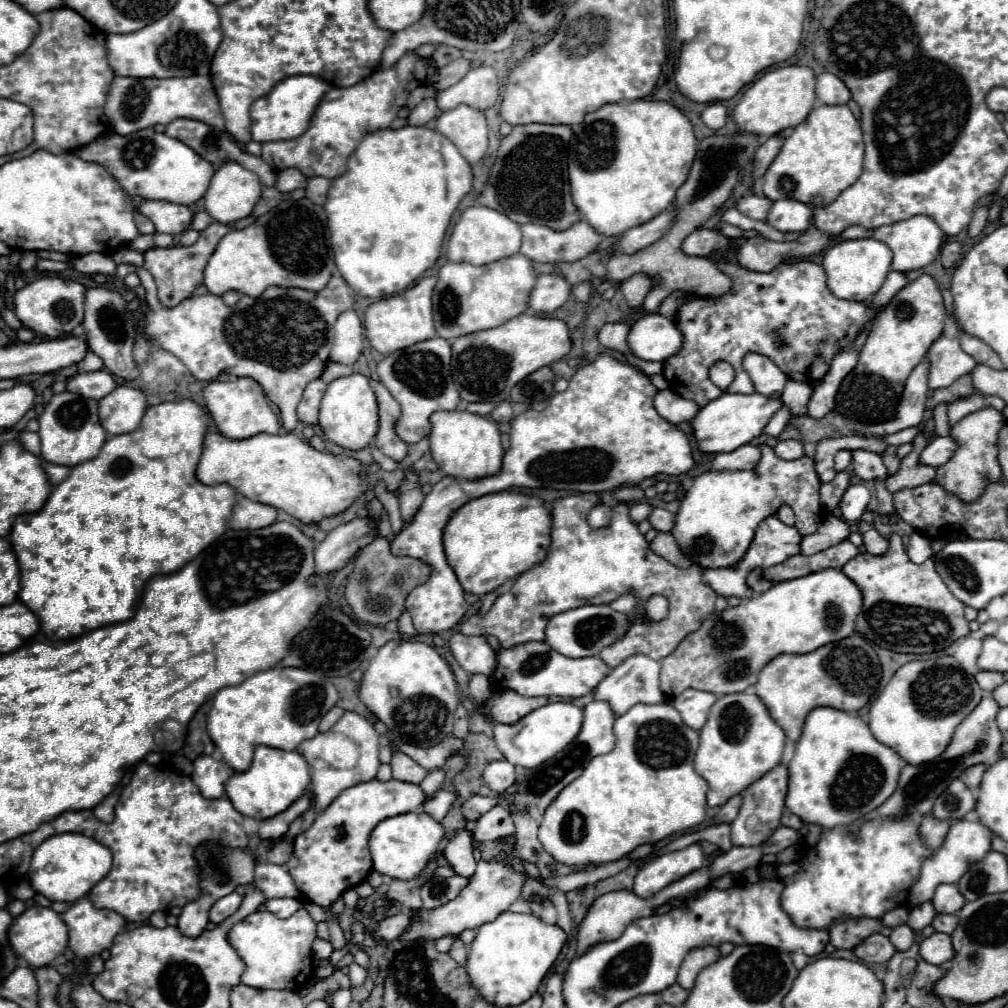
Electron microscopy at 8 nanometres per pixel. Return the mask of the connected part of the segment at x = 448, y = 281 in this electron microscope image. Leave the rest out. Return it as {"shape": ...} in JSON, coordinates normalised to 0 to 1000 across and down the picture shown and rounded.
{"shape":[[[509,253],[477,265],[467,261],[441,261],[436,267],[436,281],[430,289],[430,316],[434,332],[447,338],[451,334],[495,324],[517,313],[523,309],[523,297],[531,283],[531,275],[529,261],[519,253]]]}

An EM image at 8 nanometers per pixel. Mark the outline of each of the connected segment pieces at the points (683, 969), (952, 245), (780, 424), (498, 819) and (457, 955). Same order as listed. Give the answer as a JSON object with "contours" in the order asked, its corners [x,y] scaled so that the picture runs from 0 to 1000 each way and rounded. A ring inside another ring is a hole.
{"contours":[[[[699,939],[699,941],[688,941],[682,945],[682,949],[678,951],[676,959],[674,959],[674,967],[672,967],[672,975],[678,977],[678,981],[686,981],[689,975],[691,965],[709,955],[713,951],[713,941],[711,939]],[[703,951],[703,955],[701,955]]],[[[949,239],[936,241],[936,245],[934,245],[934,261],[938,265],[945,265],[949,261],[951,253],[953,253],[953,243]]],[[[777,402],[773,406],[773,410],[769,410],[769,414],[765,414],[765,418],[759,422],[757,430],[763,434],[773,434],[773,430],[779,426],[779,420],[785,416],[785,408]]],[[[491,799],[487,805],[477,809],[471,816],[469,830],[473,834],[493,834],[495,830],[511,830],[511,818],[507,811],[497,811],[497,799]]],[[[453,930],[451,934],[449,934],[449,938],[447,938],[447,943],[445,943],[445,947],[453,953],[453,955],[457,955],[457,957],[461,957],[461,951],[463,951],[463,939],[459,938],[459,934]]]]}

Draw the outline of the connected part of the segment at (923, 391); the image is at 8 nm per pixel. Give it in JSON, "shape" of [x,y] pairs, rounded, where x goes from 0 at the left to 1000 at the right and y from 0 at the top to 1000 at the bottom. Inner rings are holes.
{"shape":[[[914,358],[898,378],[888,412],[882,418],[870,422],[848,420],[848,428],[860,434],[878,434],[898,424],[908,424],[916,418],[918,398],[920,398],[920,360]]]}

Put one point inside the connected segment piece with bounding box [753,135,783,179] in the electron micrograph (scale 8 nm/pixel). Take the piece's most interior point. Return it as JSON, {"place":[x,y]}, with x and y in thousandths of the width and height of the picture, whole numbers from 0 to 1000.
{"place":[762,150]}

